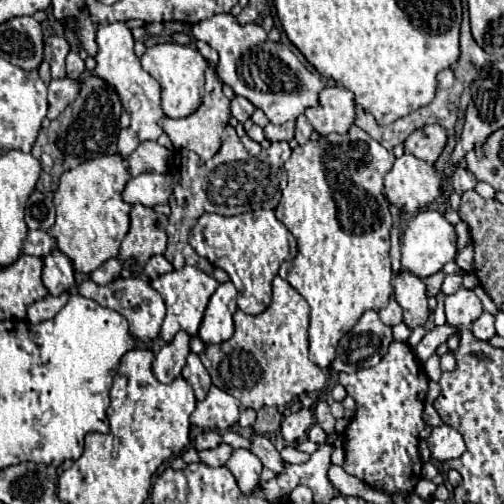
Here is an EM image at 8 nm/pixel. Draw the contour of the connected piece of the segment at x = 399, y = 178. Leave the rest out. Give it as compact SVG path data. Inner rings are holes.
M410 153L394 161L394 167L384 175L384 195L400 211L416 213L440 197L440 177L434 167Z

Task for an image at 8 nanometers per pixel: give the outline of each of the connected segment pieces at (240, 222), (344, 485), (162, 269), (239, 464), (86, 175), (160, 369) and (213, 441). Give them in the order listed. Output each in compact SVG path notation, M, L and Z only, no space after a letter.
M258 209L234 217L222 217L204 213L191 231L189 242L200 255L224 269L238 289L238 307L248 315L260 315L266 311L272 299L272 279L284 261L296 257L296 241L292 233L276 219L274 211Z
M332 464L328 469L328 479L344 497L358 497L364 491L364 483L348 475L341 466Z
M154 255L148 263L146 263L146 267L144 267L144 275L148 277L148 279L154 279L154 277L160 277L160 275L164 275L164 273L170 273L174 267L164 259L164 255Z
M234 449L230 461L226 463L230 473L236 477L236 483L242 491L242 495L252 495L258 491L260 485L260 473L262 473L262 463L260 459L248 451L248 449Z
M122 155L98 157L84 161L78 169L70 169L60 177L60 185L54 193L56 223L48 229L56 239L58 249L74 263L76 273L92 273L110 257L116 257L120 243L130 229L130 205L122 201L122 189L130 179L126 159Z
M178 333L174 341L164 345L154 357L152 371L160 383L172 383L176 377L180 377L180 371L186 365L186 357L190 353L188 343L190 337L186 337L186 333Z
M204 431L204 433L200 433L200 435L194 439L194 447L196 447L198 451L214 449L214 447L218 447L220 443L222 443L222 437L220 437L220 433L216 433L216 431Z

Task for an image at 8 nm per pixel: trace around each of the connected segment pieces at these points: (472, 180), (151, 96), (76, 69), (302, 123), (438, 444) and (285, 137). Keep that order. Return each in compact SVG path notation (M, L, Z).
M458 167L456 171L454 171L454 177L452 177L452 185L454 185L454 189L458 191L458 193L464 193L464 191L468 191L468 189L474 189L476 187L476 177L468 171L468 169L462 169L462 167Z
M122 21L108 23L108 25L98 23L96 25L96 43L98 43L98 53L94 57L96 59L94 75L114 87L124 111L130 115L130 127L138 133L138 139L156 141L162 135L162 127L158 121L164 117L164 111L160 107L160 85L150 73L146 73L142 69L140 59L134 53L134 37L132 37L128 25Z
M70 51L68 53L68 57L66 57L66 71L68 71L68 77L70 79L80 79L80 75L84 73L84 61L80 59L80 55L78 53L74 53L74 51Z
M302 115L302 117L298 117L298 121L296 121L296 141L298 141L298 145L306 145L308 143L308 139L310 139L310 135L312 135L312 125L306 121L306 117Z
M450 425L434 427L432 435L428 437L428 447L430 447L432 457L438 461L458 459L466 451L462 435Z
M292 121L282 123L282 125L268 123L264 127L264 133L266 133L268 141L292 141L294 139L294 123Z

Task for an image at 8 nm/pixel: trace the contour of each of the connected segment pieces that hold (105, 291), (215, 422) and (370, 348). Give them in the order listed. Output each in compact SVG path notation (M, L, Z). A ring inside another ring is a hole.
M86 279L78 285L78 293L82 297L88 297L92 301L96 301L98 305L102 307L108 307L112 311L118 311L120 315L124 315L130 323L130 335L134 339L140 339L144 343L152 341L158 337L160 333L160 325L164 321L164 313L166 313L166 307L164 307L164 299L152 289L150 283L142 281L142 279L114 279L110 281L108 285L96 285L92 279Z
M212 385L206 399L196 405L196 411L192 413L190 423L202 429L226 431L228 427L238 423L238 415L240 415L238 401L226 391Z
M366 311L352 331L340 339L336 349L338 361L332 361L332 369L356 373L358 369L374 367L386 355L390 343L392 329L380 321L376 311Z

